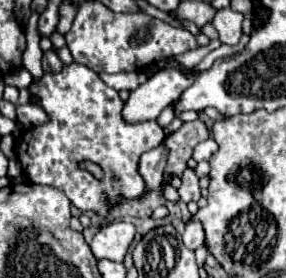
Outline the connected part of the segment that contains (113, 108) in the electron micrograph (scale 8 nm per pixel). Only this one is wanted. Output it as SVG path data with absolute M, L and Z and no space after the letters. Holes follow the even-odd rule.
M73 62L69 66L69 72L59 72L59 74L45 74L39 82L33 82L29 86L31 94L39 96L39 106L45 108L49 114L49 122L33 128L33 132L25 132L19 138L17 144L17 156L21 162L23 172L31 178L33 184L49 184L53 188L59 188L67 194L71 204L79 208L81 212L95 212L97 216L105 218L111 208L119 206L121 200L143 200L145 196L145 180L139 174L139 156L145 150L155 148L165 132L159 128L157 122L139 122L137 126L123 122L123 106L117 90L109 88L97 72L93 72L87 66L81 66ZM81 162L95 162L101 166L105 178L95 178L87 170L81 170Z

